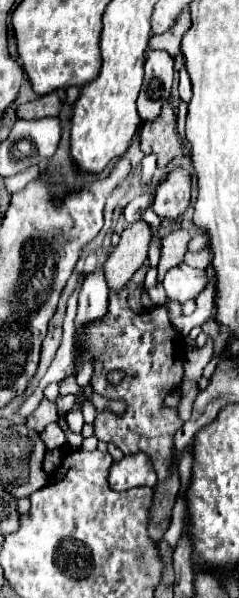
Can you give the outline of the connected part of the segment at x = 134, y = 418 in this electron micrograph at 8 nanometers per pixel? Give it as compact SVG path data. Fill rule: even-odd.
M127 283L123 291L109 291L107 319L103 319L103 323L95 323L95 327L87 331L87 351L95 359L91 377L93 391L107 399L127 401L127 411L121 417L109 411L99 411L95 419L95 435L105 443L115 441L125 455L147 451L157 471L157 479L165 481L171 465L173 435L181 429L183 421L177 411L163 407L163 399L183 381L185 343L181 333L173 329L165 309L145 309L137 313L129 307L127 299L133 289L135 283ZM109 369L123 369L125 379L119 385L109 385L105 379Z

